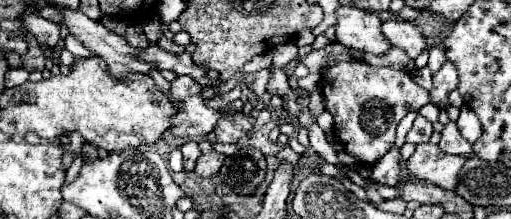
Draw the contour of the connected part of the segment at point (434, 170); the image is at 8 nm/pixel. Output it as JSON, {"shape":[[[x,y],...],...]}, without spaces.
{"shape":[[[417,144],[413,156],[407,160],[407,170],[425,182],[431,182],[443,190],[455,190],[459,168],[465,156],[447,156],[439,152],[439,146]]]}

